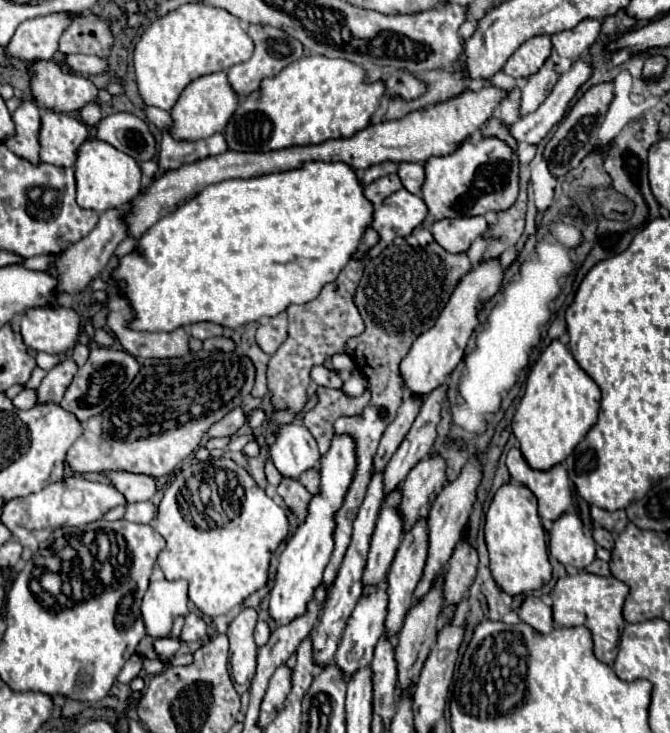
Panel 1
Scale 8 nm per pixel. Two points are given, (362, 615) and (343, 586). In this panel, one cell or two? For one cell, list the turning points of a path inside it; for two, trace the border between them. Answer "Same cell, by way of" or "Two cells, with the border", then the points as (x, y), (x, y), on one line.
Two cells, with the border (334, 663), (337, 646), (347, 627), (348, 619), (351, 617), (359, 598), (363, 595), (364, 587)

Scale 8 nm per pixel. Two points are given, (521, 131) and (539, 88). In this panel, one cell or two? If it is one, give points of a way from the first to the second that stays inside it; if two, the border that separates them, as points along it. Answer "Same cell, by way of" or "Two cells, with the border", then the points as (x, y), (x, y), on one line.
Two cells, with the border (520, 117), (532, 114), (543, 104), (544, 99), (547, 99), (551, 90), (559, 81), (560, 76)

